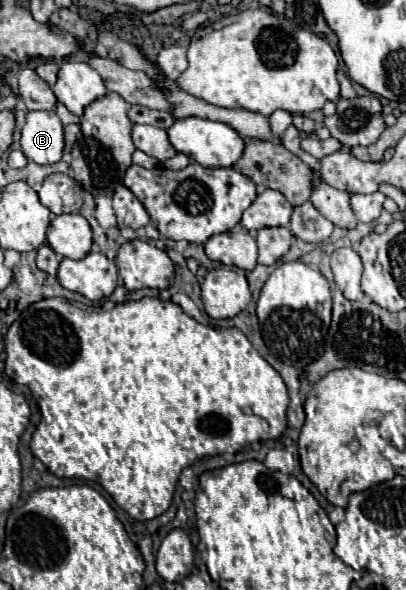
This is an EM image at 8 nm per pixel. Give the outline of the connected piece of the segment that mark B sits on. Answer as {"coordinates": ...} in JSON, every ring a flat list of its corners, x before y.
{"coordinates":[[29,111,27,123,21,129,21,151,27,159,39,165,61,161,63,155,63,125,53,111]]}

